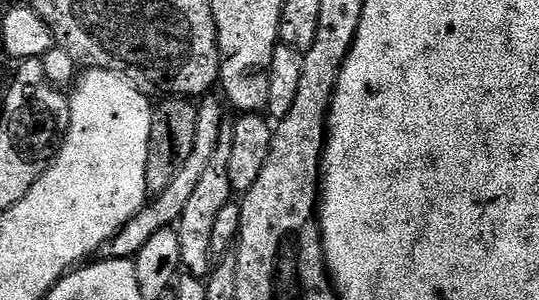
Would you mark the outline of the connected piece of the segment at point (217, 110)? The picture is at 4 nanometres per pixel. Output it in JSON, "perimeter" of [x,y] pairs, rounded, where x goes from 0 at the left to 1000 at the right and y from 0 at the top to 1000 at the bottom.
{"perimeter":[[[382,317],[371,327],[365,350],[365,380],[362,383],[362,477],[354,490],[354,517],[347,517],[347,543],[340,543],[340,557],[332,570],[332,583],[325,583],[317,623],[310,623],[310,637],[286,653],[186,830],[184,843],[189,860],[237,870],[252,857],[258,837],[265,837],[265,820],[293,770],[327,753],[330,730],[336,727],[347,690],[349,670],[354,667],[354,647],[362,640],[362,623],[367,617],[384,543],[391,543],[391,513],[399,507],[399,490],[406,470],[410,420],[419,413],[421,403],[421,390],[417,390],[419,353],[414,347],[412,327],[395,320]]]}

